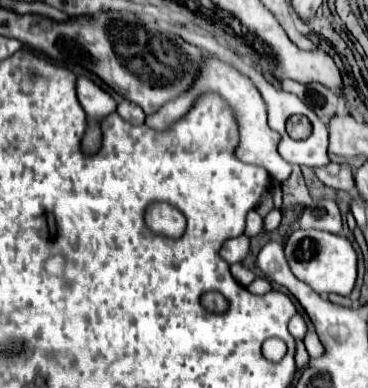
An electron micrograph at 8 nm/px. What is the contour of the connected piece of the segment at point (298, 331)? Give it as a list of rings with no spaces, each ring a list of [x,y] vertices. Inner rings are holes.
[[[294,315],[292,321],[290,321],[290,333],[296,337],[296,339],[304,339],[306,335],[306,323],[300,315]]]

